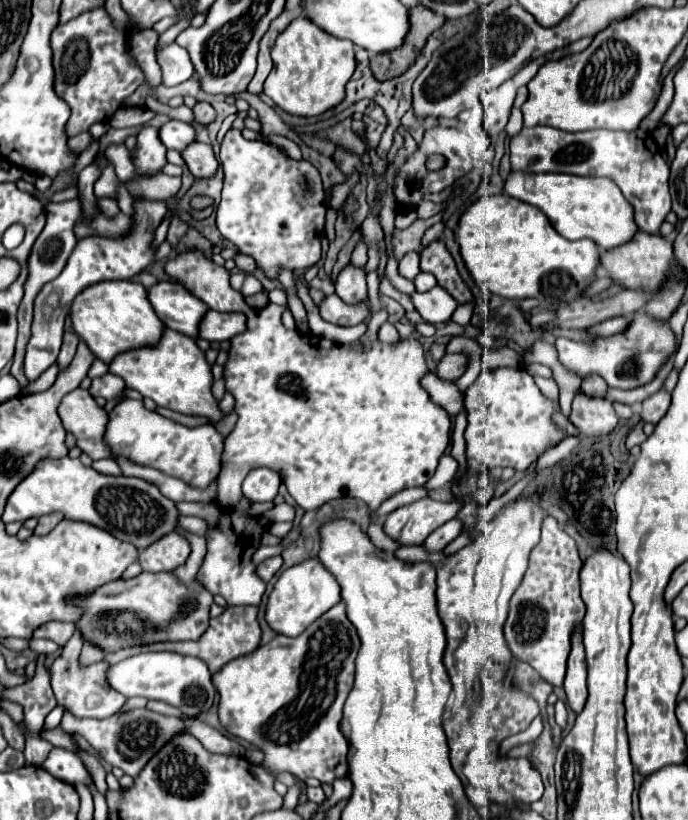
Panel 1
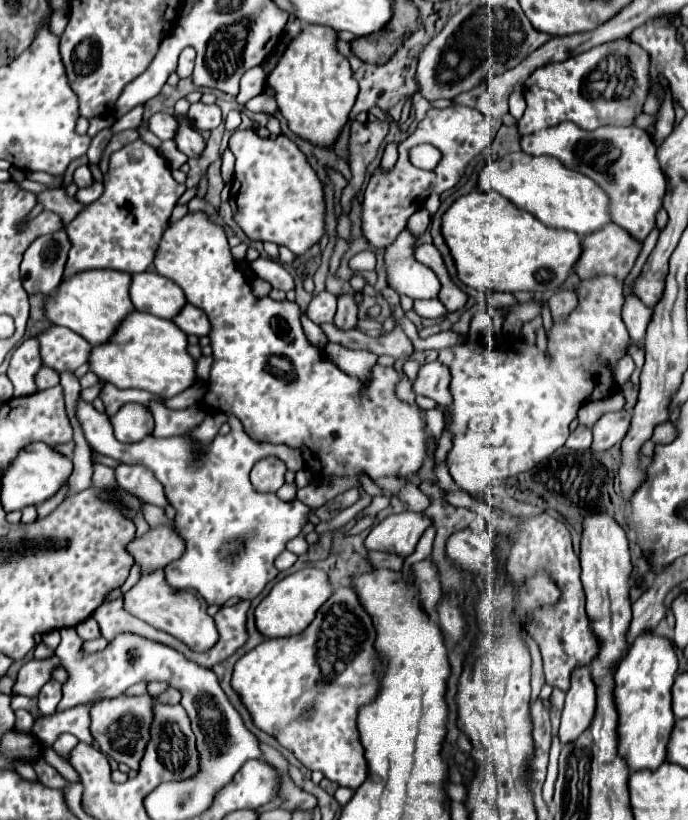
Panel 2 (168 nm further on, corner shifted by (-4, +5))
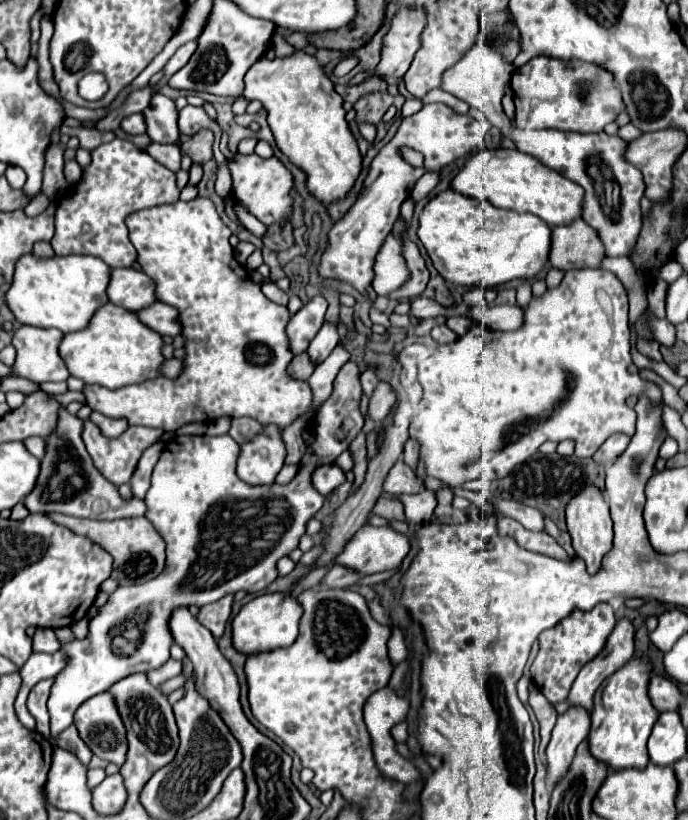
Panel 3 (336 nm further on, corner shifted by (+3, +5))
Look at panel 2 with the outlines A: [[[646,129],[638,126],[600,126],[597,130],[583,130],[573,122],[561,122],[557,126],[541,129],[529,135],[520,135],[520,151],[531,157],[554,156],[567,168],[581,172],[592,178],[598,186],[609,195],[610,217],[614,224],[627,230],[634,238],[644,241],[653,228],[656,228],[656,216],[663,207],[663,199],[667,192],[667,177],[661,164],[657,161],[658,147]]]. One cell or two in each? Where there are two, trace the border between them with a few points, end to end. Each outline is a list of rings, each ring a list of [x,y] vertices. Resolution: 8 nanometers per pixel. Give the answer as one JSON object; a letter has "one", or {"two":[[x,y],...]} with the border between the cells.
{"A":"one"}

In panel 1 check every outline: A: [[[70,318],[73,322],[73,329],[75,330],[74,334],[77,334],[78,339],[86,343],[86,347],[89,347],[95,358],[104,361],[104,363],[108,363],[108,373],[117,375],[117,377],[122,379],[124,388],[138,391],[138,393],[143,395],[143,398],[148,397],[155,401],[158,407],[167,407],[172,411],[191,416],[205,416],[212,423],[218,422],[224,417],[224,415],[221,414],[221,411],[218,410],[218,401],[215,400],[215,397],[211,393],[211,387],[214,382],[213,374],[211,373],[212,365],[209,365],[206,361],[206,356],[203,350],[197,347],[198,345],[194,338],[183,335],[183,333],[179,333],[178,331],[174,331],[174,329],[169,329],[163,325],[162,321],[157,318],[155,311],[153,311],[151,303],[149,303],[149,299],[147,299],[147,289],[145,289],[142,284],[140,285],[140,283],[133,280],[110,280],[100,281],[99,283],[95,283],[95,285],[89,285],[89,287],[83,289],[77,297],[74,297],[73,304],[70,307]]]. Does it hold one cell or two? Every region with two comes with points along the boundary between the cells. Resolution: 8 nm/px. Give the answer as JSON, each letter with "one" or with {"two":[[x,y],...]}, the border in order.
{"A":{"two":[[166,327],[154,344],[136,346],[129,350],[124,350],[117,354],[109,363]]}}

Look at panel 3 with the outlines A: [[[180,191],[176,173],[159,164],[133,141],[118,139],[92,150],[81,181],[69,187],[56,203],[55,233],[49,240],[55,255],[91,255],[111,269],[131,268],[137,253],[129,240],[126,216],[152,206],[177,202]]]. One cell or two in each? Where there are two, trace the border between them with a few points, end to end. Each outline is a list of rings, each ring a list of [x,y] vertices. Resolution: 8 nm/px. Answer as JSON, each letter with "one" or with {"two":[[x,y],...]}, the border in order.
{"A":"one"}

